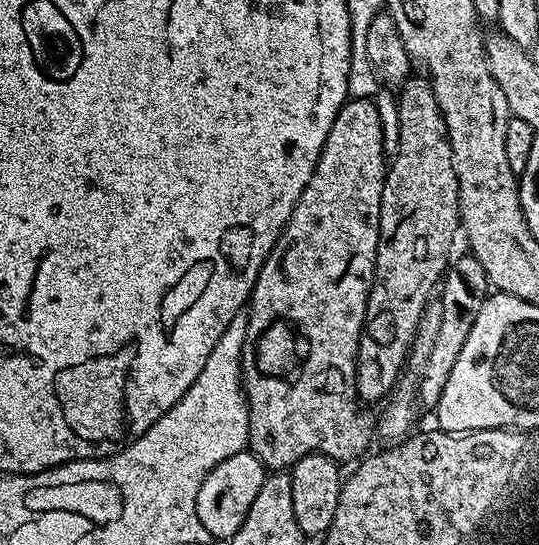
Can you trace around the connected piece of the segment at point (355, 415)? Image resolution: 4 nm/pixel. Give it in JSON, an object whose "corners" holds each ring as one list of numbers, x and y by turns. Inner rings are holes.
{"corners":[[352,97,344,102,344,106,338,111,338,115,334,119,334,127,330,127,330,135,326,135,326,143,322,147,322,155,318,159,318,163,314,167,314,175,310,175,310,183,306,183,306,187,302,191,302,195,298,199,298,203,294,207,294,211,290,215,290,219,286,223,286,227,280,232,280,237,274,243,274,247,270,251,270,255,262,263,260,274,256,280,256,286,252,288,250,304,247,306,248,326,246,327,246,339,242,347,242,359,240,360,240,379,244,382,244,397,248,401,248,443,247,448,250,452,264,464,265,470,268,471,288,471,293,465,296,465,311,453,321,453,332,458,337,463,345,463,344,461,355,462,357,459,363,458,369,452,368,444,372,441,372,433,374,437,374,417,368,413,363,413,361,402,356,396,356,356,358,355,358,347,360,346,360,334,364,331,364,316,366,315,366,307,368,306,368,296,370,295,370,287,372,286,372,276,376,270,376,248,380,242,380,204,382,203,382,187,386,176,386,153,384,157,384,121,380,118,380,109,376,106,375,100,367,97]]}

